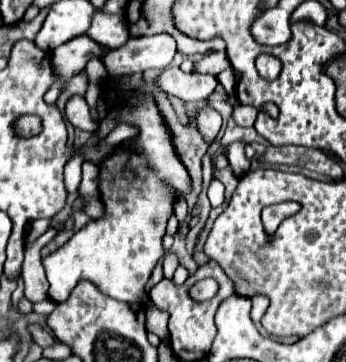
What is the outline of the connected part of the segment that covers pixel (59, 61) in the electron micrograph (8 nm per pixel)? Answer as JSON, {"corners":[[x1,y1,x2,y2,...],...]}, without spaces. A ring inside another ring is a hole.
{"corners":[[78,36,76,40,70,40,68,44,62,44,60,48,56,48,56,52,52,52,52,68,58,80,52,82,44,100,48,104,54,104,58,96,64,92,66,84,84,70,90,58,100,56,100,52,102,52,102,46,90,40,88,36]]}

